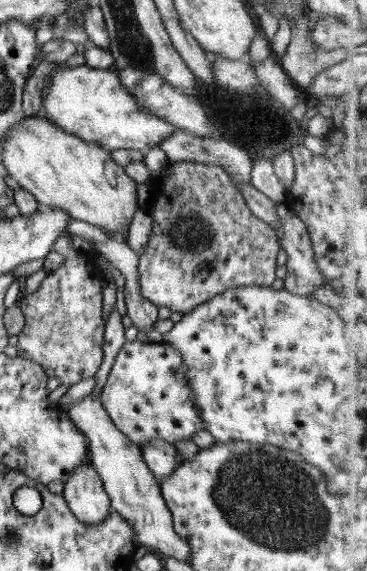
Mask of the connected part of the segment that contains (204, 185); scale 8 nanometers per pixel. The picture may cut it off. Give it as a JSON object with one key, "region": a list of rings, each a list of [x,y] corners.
{"region":[[[195,161],[170,162],[170,164],[172,165],[174,172],[171,173],[171,176],[159,179],[159,177],[154,175],[149,181],[148,184],[150,187],[149,193],[151,193],[151,199],[143,207],[144,211],[148,211],[153,218],[153,228],[149,235],[150,240],[147,241],[143,253],[139,255],[139,264],[137,264],[137,271],[139,271],[139,287],[141,287],[141,295],[145,297],[145,300],[151,301],[151,303],[157,307],[167,306],[172,312],[177,311],[177,313],[186,314],[229,288],[236,288],[241,285],[245,287],[271,287],[275,280],[274,270],[277,269],[275,261],[277,261],[277,255],[279,251],[281,251],[281,245],[279,245],[277,233],[275,233],[265,221],[261,221],[261,219],[249,209],[240,189],[231,182],[231,178],[222,167]]]}

